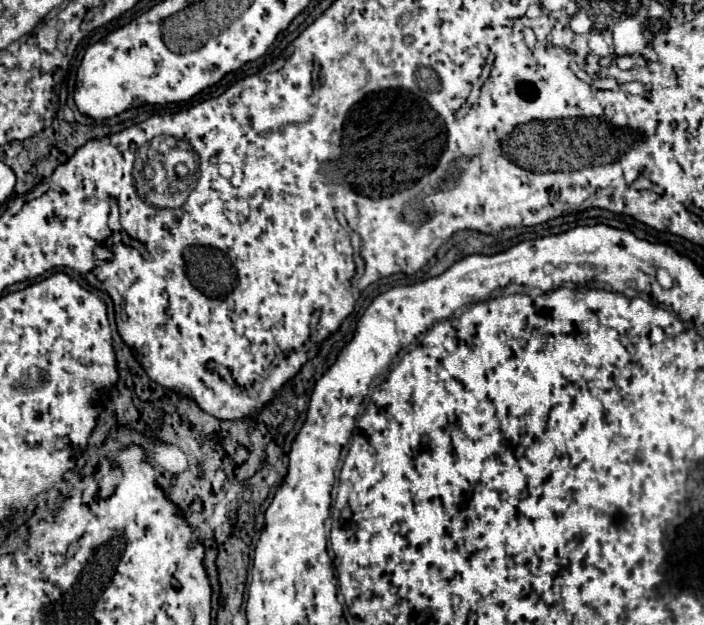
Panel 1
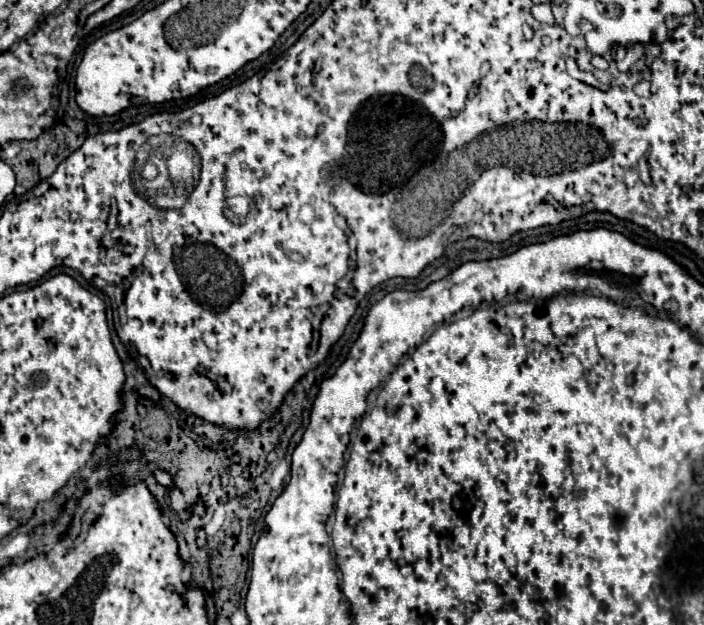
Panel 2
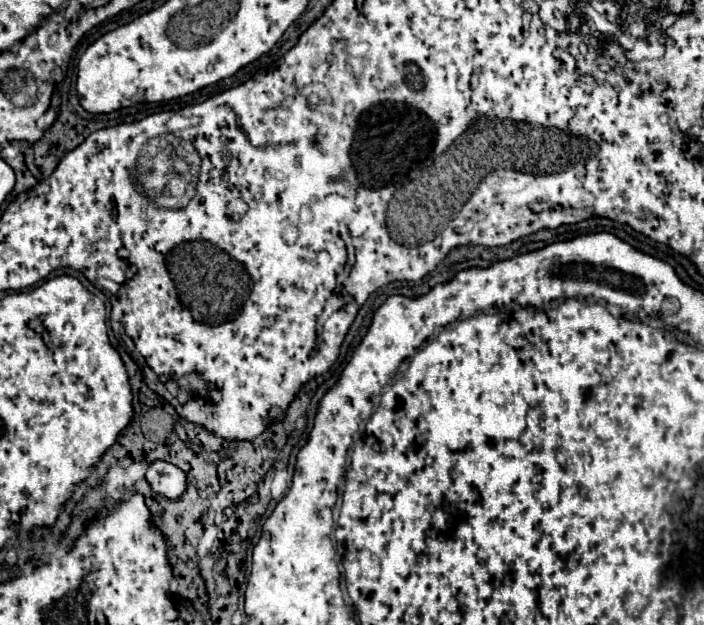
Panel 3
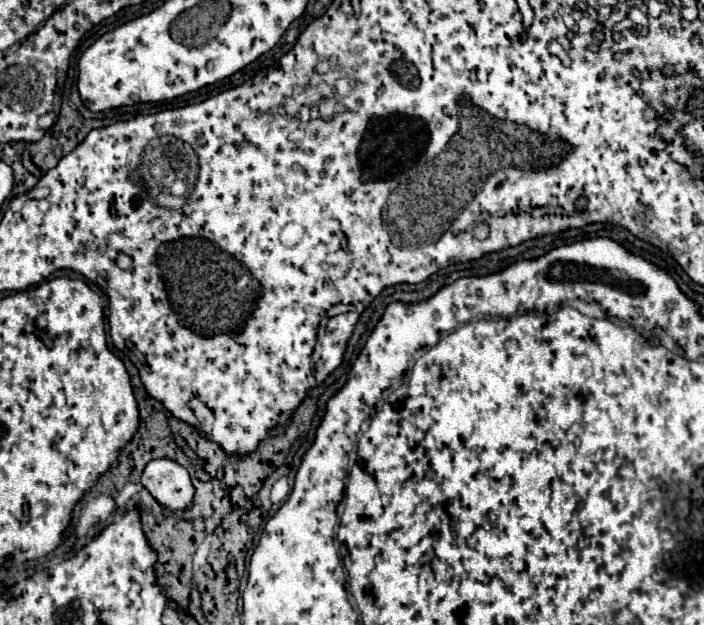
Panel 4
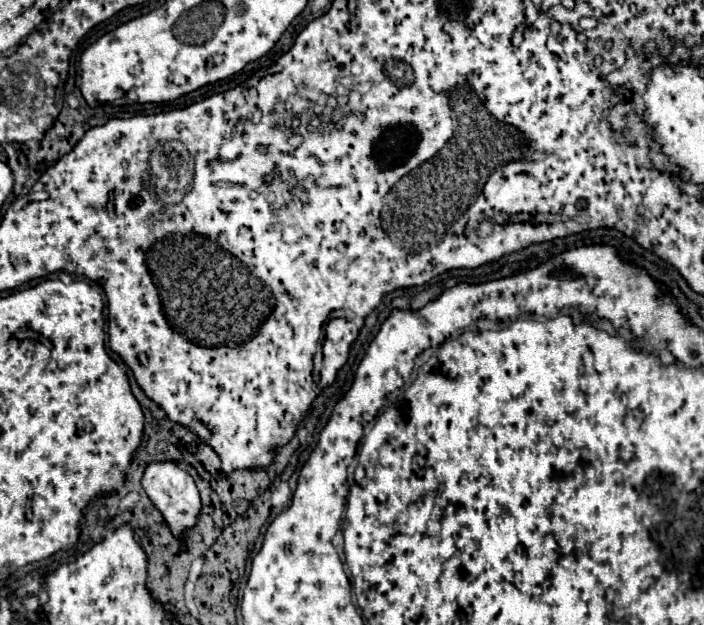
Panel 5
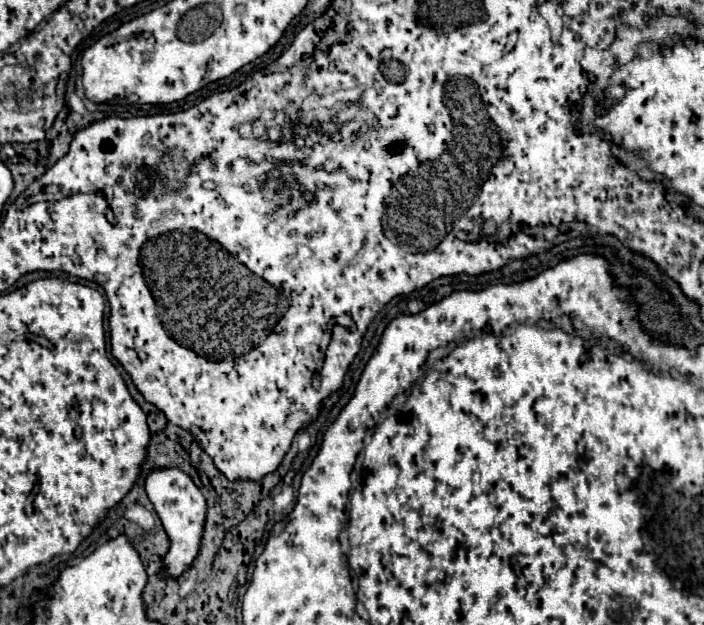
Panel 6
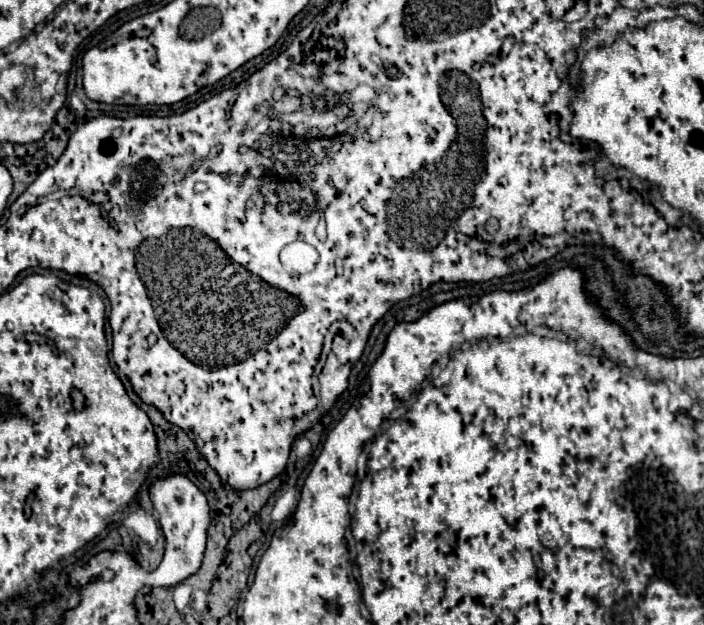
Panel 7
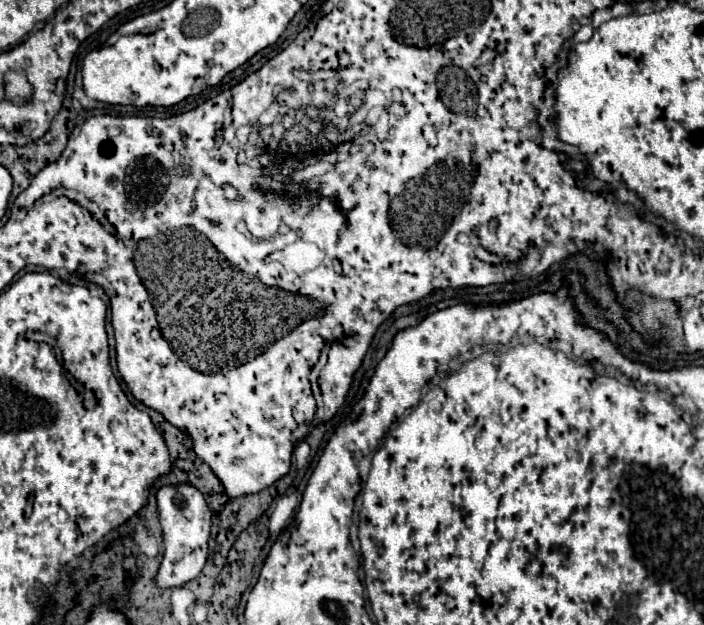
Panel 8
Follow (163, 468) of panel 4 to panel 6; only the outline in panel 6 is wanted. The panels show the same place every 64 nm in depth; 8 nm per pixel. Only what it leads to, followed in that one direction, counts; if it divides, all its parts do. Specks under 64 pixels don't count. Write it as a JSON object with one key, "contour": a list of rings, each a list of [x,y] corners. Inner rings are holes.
{"contour":[[[178,468],[150,472],[146,478],[146,494],[154,504],[154,510],[170,538],[170,550],[162,570],[170,570],[170,580],[180,578],[194,564],[194,558],[200,550],[202,530],[206,520],[206,500],[198,490],[198,486],[190,480],[190,476]]]}

